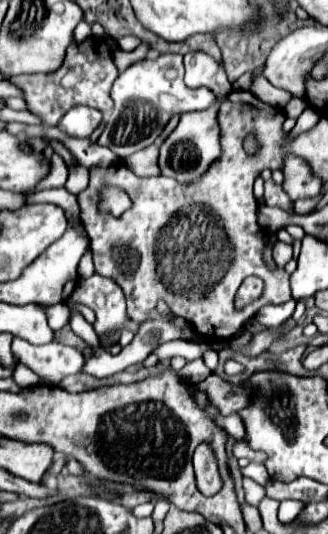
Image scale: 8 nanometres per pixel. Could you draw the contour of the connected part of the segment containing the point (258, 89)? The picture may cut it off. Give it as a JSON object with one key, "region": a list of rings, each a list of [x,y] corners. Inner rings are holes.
{"region":[[[257,77],[249,91],[255,97],[259,97],[263,103],[269,103],[269,105],[279,107],[279,109],[283,109],[293,99],[293,95],[289,91],[283,91],[283,89],[273,87],[265,77]]]}

